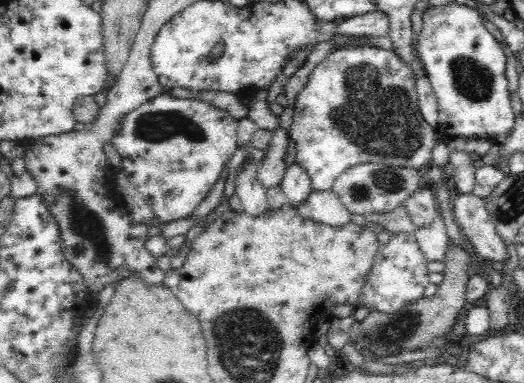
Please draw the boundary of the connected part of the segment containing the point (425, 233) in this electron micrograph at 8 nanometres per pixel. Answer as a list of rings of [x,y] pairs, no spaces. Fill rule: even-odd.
[[[440,213],[430,227],[416,229],[414,236],[427,262],[446,263],[449,239]]]

